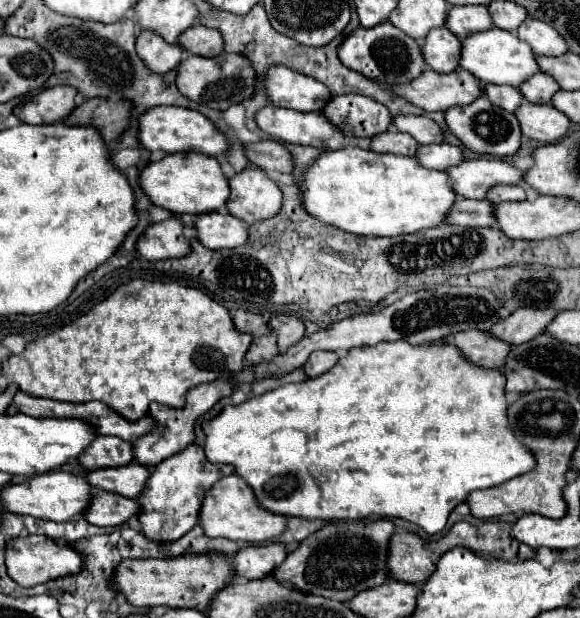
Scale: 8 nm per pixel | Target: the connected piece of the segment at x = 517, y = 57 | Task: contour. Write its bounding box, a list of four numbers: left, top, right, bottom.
[460,27,540,87]

